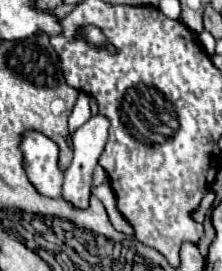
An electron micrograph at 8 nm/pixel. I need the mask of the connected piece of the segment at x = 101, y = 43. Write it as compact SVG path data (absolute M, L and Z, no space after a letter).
M81 26L79 32L75 34L75 38L83 38L91 48L95 50L107 50L111 54L117 54L117 48L111 46L107 40L105 40L105 34L97 28L97 26Z

